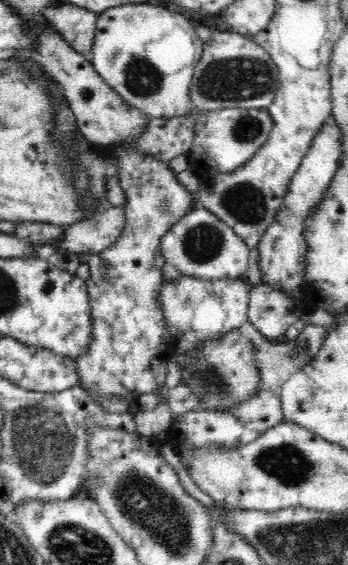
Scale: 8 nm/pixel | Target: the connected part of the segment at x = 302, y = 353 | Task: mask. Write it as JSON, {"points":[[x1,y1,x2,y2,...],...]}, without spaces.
{"points":[[249,321,243,323,238,330,248,337,252,344,256,347,256,364,260,370,260,387,270,393,274,393,276,397,281,397,281,387,290,379,290,376,300,369,307,368,307,363,319,352,327,333,327,329,309,324,298,333,297,337,292,341,279,340,271,341,264,337,260,331]]}

